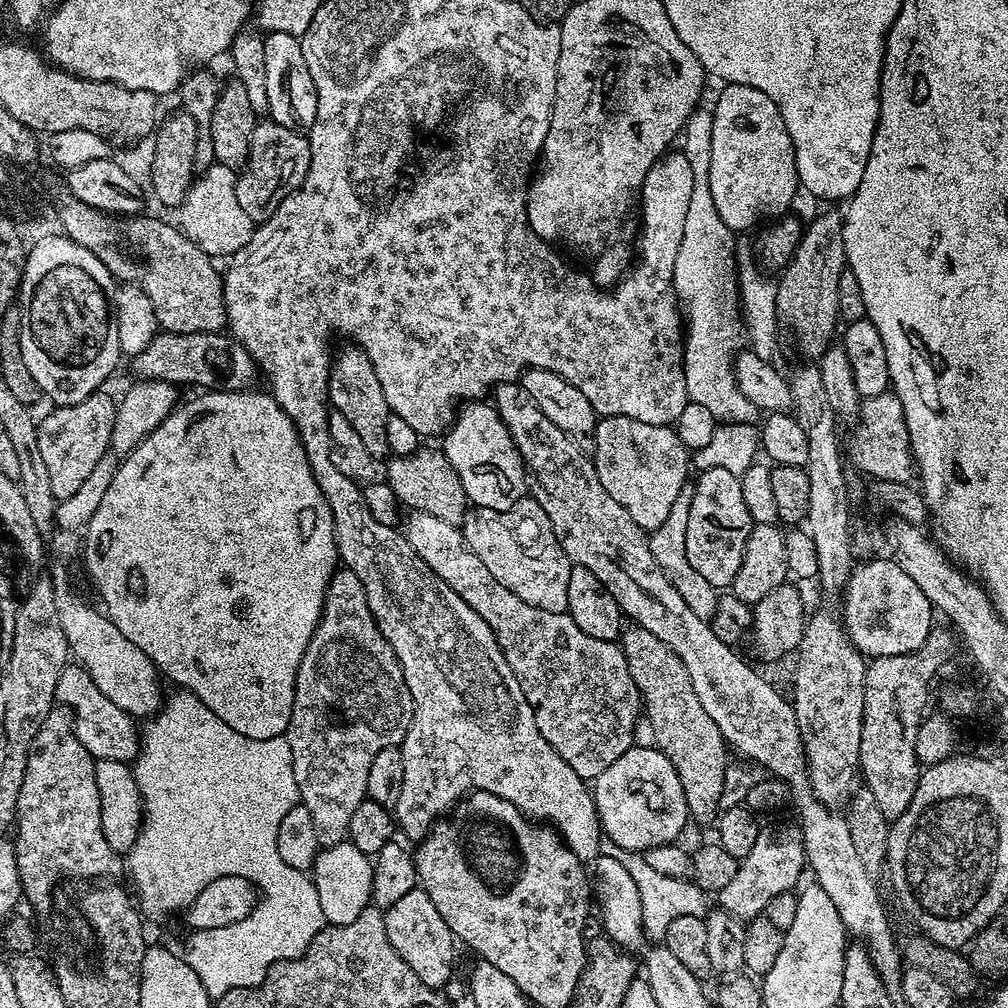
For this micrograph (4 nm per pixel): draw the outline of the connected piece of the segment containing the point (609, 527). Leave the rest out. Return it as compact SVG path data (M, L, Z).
M512 381L497 384L492 392L492 402L499 411L499 416L506 422L507 428L514 438L515 446L524 460L529 474L530 492L532 498L546 511L551 528L563 552L567 554L573 565L590 570L592 574L610 591L614 600L618 602L621 613L631 620L637 627L649 630L656 638L661 638L682 659L690 675L690 682L694 685L694 694L698 694L698 702L706 709L706 714L714 718L714 726L724 736L724 741L733 749L736 748L744 756L749 756L756 764L769 768L768 772L779 780L784 780L791 789L791 795L800 811L798 827L804 833L804 858L810 865L815 883L830 894L838 910L838 918L842 918L844 931L849 937L863 943L868 949L870 958L886 986L886 990L893 998L900 995L900 977L902 975L901 949L898 947L898 936L892 933L892 924L888 921L888 912L884 909L884 900L876 889L877 877L866 870L865 863L854 847L853 837L850 835L850 826L839 811L823 804L812 790L808 780L808 757L804 752L804 742L800 737L796 712L791 703L772 684L767 684L762 677L738 654L729 644L718 638L711 623L695 614L682 598L682 594L675 589L668 576L657 564L649 546L649 535L638 522L632 518L603 487L598 479L596 463L593 457L586 454L581 441L573 438L564 430L559 429L546 418L534 402L534 398L527 393L523 383Z

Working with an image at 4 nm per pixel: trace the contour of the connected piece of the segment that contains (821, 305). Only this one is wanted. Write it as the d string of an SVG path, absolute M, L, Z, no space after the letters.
M821 211L807 221L788 267L778 276L776 313L784 324L788 323L804 358L821 357L833 343L832 335L840 320L838 278L845 270L844 220L841 213L839 216L836 212Z

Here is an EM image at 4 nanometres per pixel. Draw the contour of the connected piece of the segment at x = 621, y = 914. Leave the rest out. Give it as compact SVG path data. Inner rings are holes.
M606 853L598 856L593 865L596 885L596 902L599 902L598 915L602 919L603 933L623 952L627 952L641 962L645 968L649 964L680 964L681 961L663 943L654 943L644 933L642 902L636 883L630 873L622 866L620 858Z

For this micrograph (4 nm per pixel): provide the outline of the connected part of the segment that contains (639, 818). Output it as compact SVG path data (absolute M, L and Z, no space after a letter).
M593 787L592 796L596 800L596 817L600 819L603 835L624 848L625 853L645 853L654 846L679 841L680 831L690 824L688 808L672 808L672 792L600 792Z

